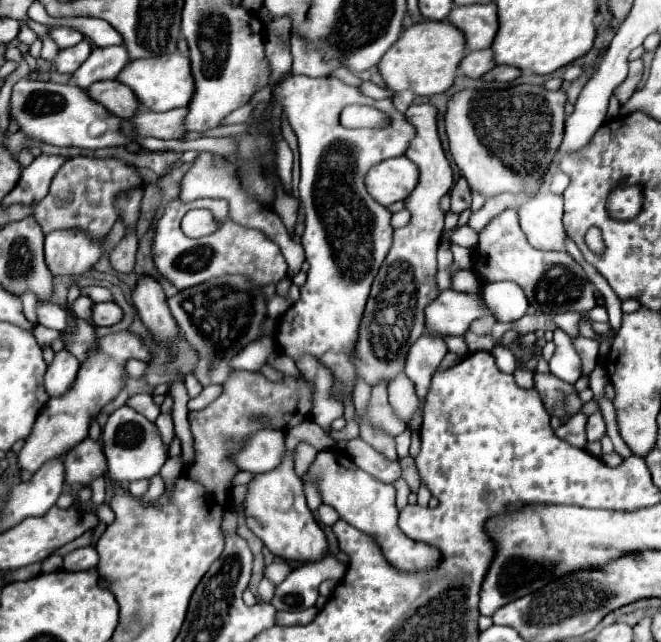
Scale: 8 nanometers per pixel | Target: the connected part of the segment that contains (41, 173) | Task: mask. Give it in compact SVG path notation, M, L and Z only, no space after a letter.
M39 155L35 161L23 169L19 183L13 187L13 191L3 199L3 203L35 203L47 195L49 183L59 171L59 167L67 161L67 157L61 155Z

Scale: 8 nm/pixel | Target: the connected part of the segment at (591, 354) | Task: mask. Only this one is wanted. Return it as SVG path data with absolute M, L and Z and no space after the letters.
M575 337L573 345L577 349L577 353L583 359L583 375L591 375L591 371L597 365L597 347L599 343L595 339L585 339L585 337Z

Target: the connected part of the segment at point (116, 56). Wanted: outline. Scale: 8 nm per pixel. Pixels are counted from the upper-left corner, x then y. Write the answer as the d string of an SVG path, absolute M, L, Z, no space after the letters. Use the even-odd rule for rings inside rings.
M95 47L89 59L73 73L73 81L77 87L87 89L97 81L117 79L119 71L127 65L129 55L125 47ZM83 79L97 79L97 81L83 81Z

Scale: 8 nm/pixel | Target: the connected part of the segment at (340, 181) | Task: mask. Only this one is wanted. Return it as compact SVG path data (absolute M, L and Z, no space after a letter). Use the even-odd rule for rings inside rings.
M293 75L275 89L289 123L299 141L301 181L299 199L305 213L305 233L301 245L307 255L309 273L301 287L301 297L277 321L277 349L297 361L303 355L315 357L333 375L331 397L345 401L353 393L359 379L353 363L353 349L359 337L359 323L373 279L391 249L393 227L391 213L367 195L363 177L369 167L383 159L405 153L415 129L405 121L403 113L393 107L391 99L375 101L337 77L305 77ZM357 103L379 109L389 117L389 125L381 129L347 129L339 123L343 107ZM339 383L345 383L337 389Z

